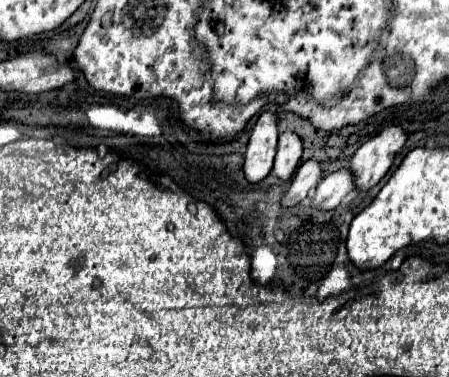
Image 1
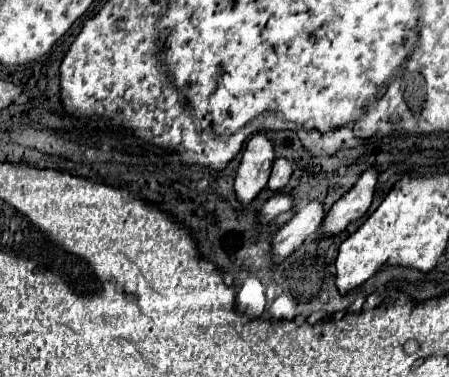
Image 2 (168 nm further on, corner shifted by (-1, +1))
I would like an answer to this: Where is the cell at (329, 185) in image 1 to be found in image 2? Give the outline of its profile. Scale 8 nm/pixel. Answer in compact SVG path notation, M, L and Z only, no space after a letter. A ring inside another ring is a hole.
M311 200L305 208L297 210L273 238L273 260L283 260L285 256L293 254L305 240L315 238L325 220L325 214L327 210L319 200Z

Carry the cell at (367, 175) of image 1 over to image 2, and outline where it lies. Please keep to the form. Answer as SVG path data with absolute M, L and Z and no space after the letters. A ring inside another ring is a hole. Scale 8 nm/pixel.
M367 168L353 184L353 188L331 206L329 214L325 216L325 226L321 228L323 236L339 234L341 230L345 230L349 222L361 218L367 212L373 200L377 178L379 178L377 168Z

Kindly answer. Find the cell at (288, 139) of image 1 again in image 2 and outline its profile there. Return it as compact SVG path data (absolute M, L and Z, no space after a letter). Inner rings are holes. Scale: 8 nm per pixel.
M277 158L275 164L273 164L273 170L271 170L271 178L269 178L269 190L273 192L279 192L285 188L285 184L289 182L289 176L293 172L293 166L291 166L291 160L287 158Z

